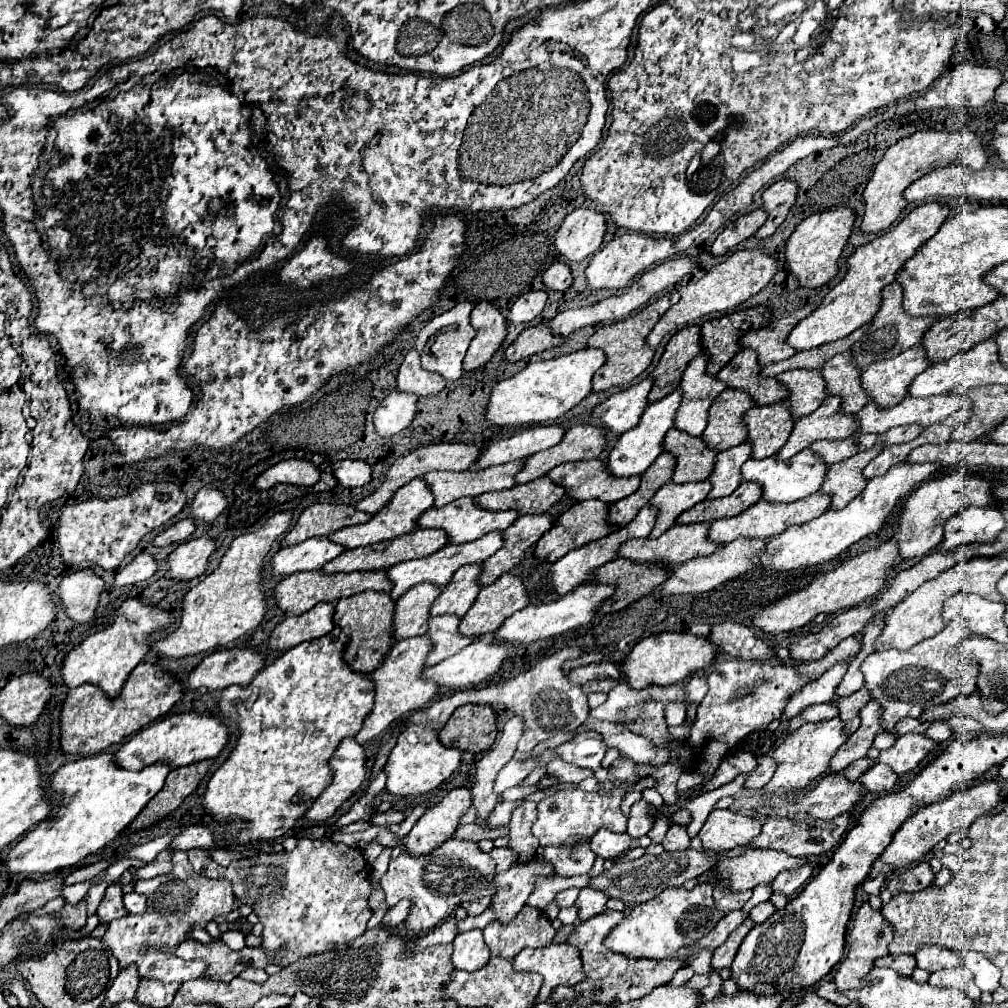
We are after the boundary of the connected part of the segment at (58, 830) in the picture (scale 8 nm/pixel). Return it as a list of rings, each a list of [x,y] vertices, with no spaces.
[[[112,753],[82,757],[62,765],[50,781],[50,789],[60,797],[58,811],[28,831],[4,857],[8,873],[54,873],[70,869],[90,853],[110,843],[144,805],[162,789],[168,765],[150,765],[138,773],[112,763]]]

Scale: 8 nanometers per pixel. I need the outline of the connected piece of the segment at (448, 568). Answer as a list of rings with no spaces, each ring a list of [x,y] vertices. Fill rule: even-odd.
[[[494,531],[494,533],[486,533],[478,541],[470,541],[470,543],[462,543],[462,545],[448,543],[442,549],[438,549],[438,553],[432,553],[426,559],[422,557],[422,559],[402,561],[402,563],[386,569],[386,577],[394,585],[392,591],[390,591],[390,597],[392,597],[392,601],[398,601],[402,593],[406,593],[410,587],[414,587],[422,581],[430,581],[434,585],[446,585],[458,567],[468,565],[468,563],[480,563],[480,561],[488,559],[490,555],[494,555],[500,547],[502,547],[502,535],[500,535],[500,531]]]

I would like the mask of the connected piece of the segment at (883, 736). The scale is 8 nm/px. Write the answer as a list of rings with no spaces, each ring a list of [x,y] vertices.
[[[882,731],[882,733],[878,733],[876,735],[876,749],[878,751],[884,751],[884,749],[888,749],[888,747],[892,747],[894,743],[896,743],[896,735],[890,735],[890,733],[886,733],[886,731]]]

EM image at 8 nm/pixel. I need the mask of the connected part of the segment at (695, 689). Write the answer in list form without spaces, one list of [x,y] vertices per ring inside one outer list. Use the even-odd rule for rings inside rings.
[[[692,677],[688,679],[688,703],[700,703],[708,691],[708,685],[706,685],[706,677]]]

